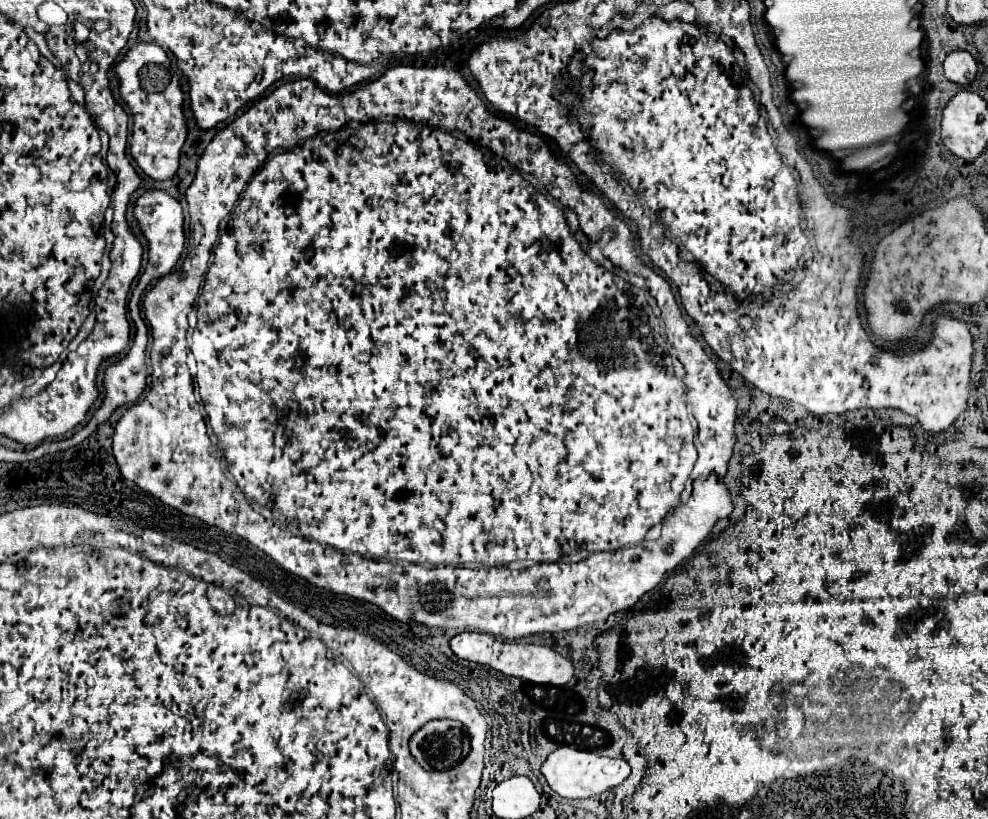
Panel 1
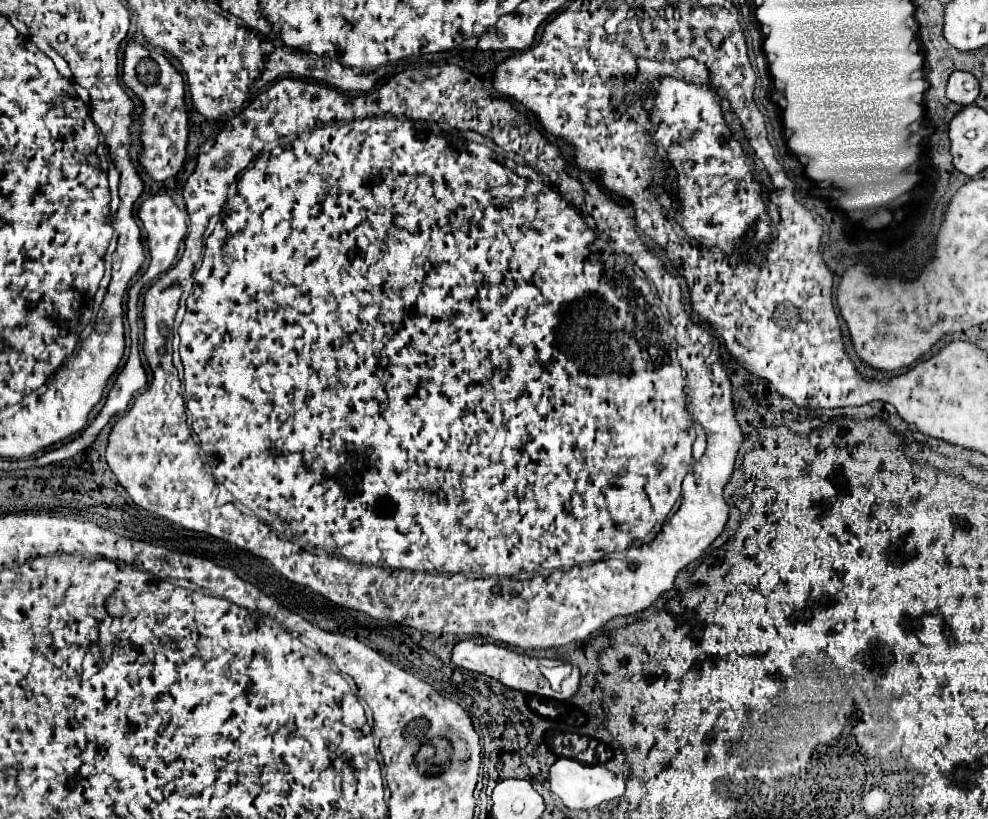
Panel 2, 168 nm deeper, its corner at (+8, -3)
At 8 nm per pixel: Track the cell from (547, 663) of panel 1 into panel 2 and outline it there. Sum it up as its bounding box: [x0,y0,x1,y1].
[453,638,579,700]

